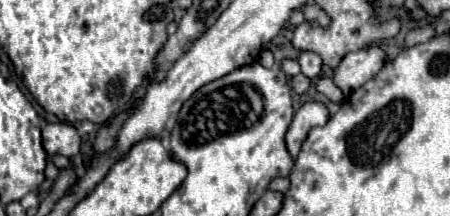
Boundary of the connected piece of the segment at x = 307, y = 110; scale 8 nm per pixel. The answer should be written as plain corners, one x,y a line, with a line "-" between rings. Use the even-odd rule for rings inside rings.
310,101
310,103
304,103
296,111
296,115
286,131
286,147
288,147
288,153
292,155
292,159
296,159
298,151
302,147
302,141
306,139
306,133
316,125
326,125
326,121
328,121
328,109
324,103

